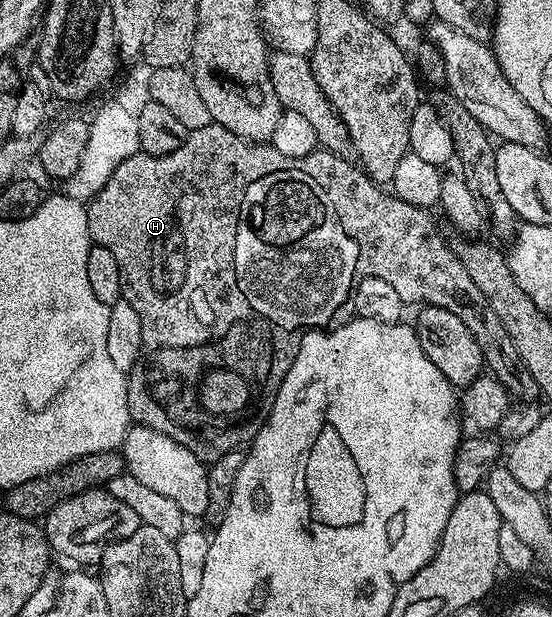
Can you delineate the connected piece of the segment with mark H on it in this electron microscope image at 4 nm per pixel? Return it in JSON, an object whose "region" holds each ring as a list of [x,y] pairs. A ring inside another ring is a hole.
{"region":[[[212,121],[203,128],[188,131],[183,141],[170,154],[138,152],[123,160],[123,164],[119,164],[119,168],[111,172],[107,184],[103,184],[96,198],[88,199],[87,228],[90,239],[96,245],[107,248],[111,256],[115,256],[115,264],[119,264],[122,299],[128,300],[131,308],[139,312],[139,320],[143,324],[141,356],[128,375],[129,417],[134,423],[155,428],[155,432],[163,432],[163,436],[171,436],[171,440],[183,444],[183,448],[190,450],[196,458],[206,464],[212,464],[215,460],[219,460],[219,456],[227,456],[227,452],[242,449],[252,442],[253,437],[261,431],[262,424],[268,420],[271,408],[275,404],[275,396],[283,384],[283,376],[287,376],[297,355],[299,341],[297,326],[325,328],[330,325],[327,316],[331,316],[331,312],[340,304],[339,302],[346,301],[350,297],[347,284],[355,284],[351,281],[351,268],[361,248],[375,250],[375,268],[379,280],[387,280],[387,284],[391,284],[391,288],[399,292],[402,303],[417,302],[416,304],[435,308],[447,308],[447,312],[459,316],[459,320],[463,320],[463,324],[471,328],[475,340],[479,340],[482,348],[494,346],[495,349],[501,350],[503,357],[510,359],[514,357],[511,336],[507,336],[507,328],[503,328],[503,320],[495,316],[485,294],[479,292],[475,280],[471,280],[458,251],[452,250],[441,239],[441,234],[437,231],[432,216],[429,215],[432,213],[424,206],[407,204],[392,192],[384,194],[381,191],[384,189],[370,180],[368,174],[358,169],[352,161],[349,163],[346,160],[347,158],[342,155],[332,154],[329,150],[320,148],[302,158],[284,158],[272,144],[248,142],[246,138],[235,136],[235,132],[227,132],[227,128]],[[249,174],[261,175],[249,182]]]}

